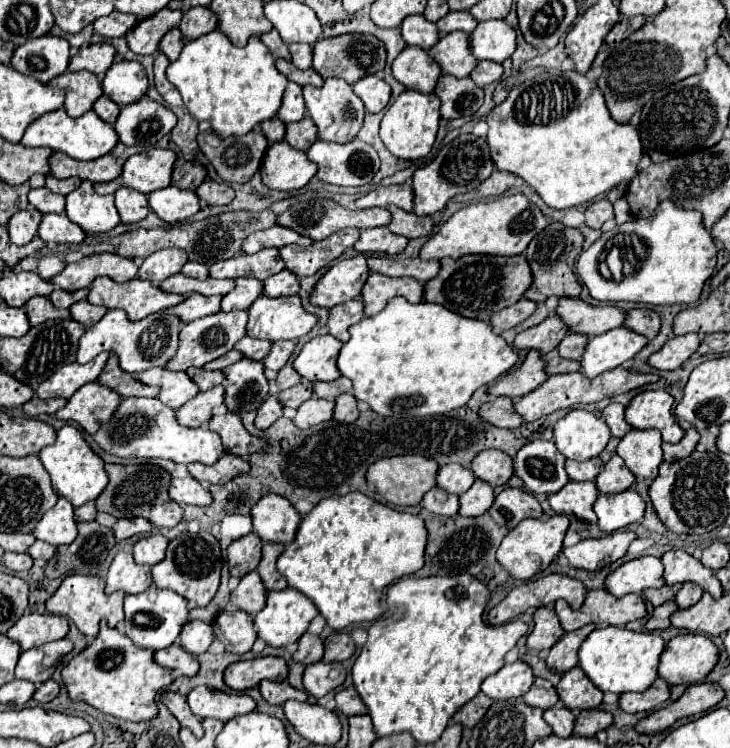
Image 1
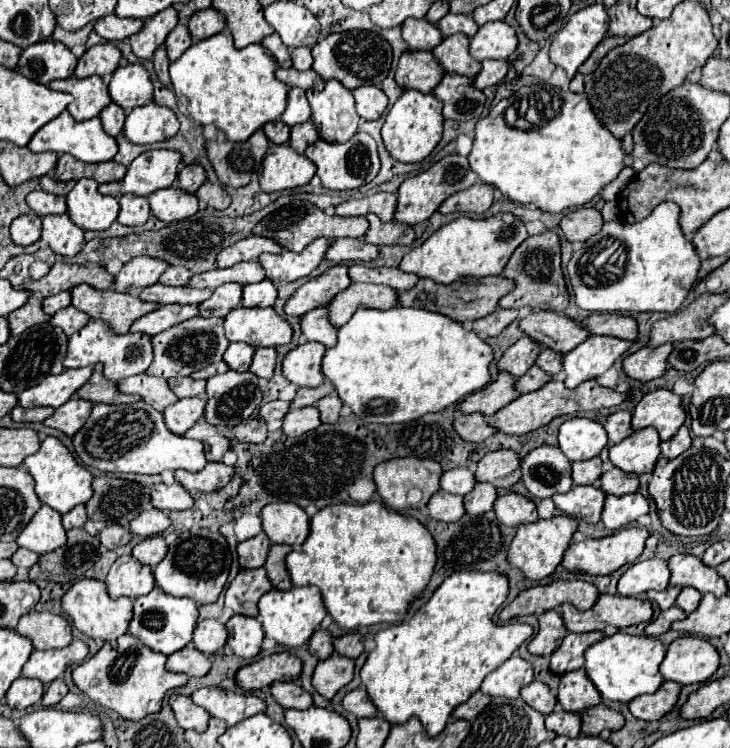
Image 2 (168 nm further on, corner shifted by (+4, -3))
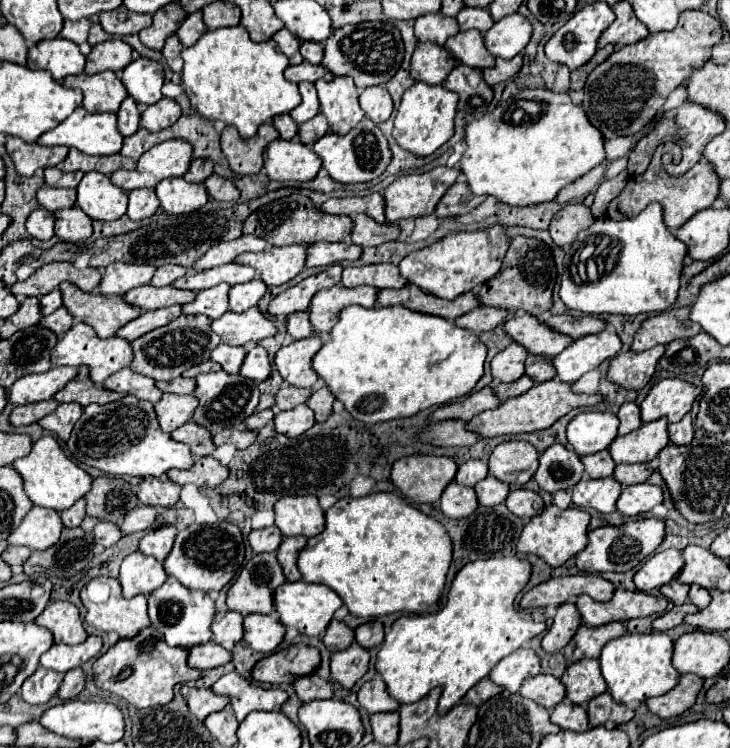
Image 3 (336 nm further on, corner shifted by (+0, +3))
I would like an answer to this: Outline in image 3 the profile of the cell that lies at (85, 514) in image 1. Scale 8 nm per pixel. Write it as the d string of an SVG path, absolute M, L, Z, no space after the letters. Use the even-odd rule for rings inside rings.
M80 498L72 508L64 510L60 514L64 526L80 526L82 520L84 520L84 516L86 516L86 500L84 498Z

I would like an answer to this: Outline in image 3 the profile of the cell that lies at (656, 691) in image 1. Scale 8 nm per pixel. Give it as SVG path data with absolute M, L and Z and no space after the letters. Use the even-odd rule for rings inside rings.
M686 674L686 676L680 676L680 680L678 680L676 688L672 688L672 692L666 692L664 696L648 698L646 706L652 714L656 714L660 718L680 716L684 710L688 710L694 704L700 688L702 688L702 678L698 678L694 674Z

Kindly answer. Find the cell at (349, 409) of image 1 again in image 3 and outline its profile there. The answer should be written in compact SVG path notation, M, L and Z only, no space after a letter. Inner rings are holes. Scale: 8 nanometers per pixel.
M322 386L322 388L316 388L312 392L312 396L308 398L308 406L316 412L316 422L324 422L330 414L332 414L332 404L334 404L334 396L332 392L328 392L328 386Z

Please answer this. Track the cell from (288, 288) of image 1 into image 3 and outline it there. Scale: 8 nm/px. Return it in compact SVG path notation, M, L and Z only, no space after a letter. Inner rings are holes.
M254 278L246 284L236 284L230 290L230 310L244 312L258 304L258 300L266 294L266 284L260 278Z

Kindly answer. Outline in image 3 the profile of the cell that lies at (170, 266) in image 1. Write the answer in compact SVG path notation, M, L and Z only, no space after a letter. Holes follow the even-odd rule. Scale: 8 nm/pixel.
M126 262L108 264L102 276L102 282L98 286L98 292L108 296L112 294L124 296L128 290L136 286L150 284L154 272L156 272L156 266L150 266L150 264L126 264Z

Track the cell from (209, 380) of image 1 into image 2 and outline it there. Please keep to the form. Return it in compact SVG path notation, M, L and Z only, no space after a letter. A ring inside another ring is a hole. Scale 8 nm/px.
M172 378L168 380L168 386L178 398L186 396L204 396L206 380L192 380L192 378Z

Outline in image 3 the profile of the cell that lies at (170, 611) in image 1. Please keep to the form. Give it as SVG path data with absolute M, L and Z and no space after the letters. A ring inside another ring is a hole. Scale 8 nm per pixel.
M168 578L158 590L148 596L148 616L152 620L152 628L164 634L168 646L192 648L198 644L206 644L212 638L210 624L214 612L214 600L206 592L188 590L174 578Z

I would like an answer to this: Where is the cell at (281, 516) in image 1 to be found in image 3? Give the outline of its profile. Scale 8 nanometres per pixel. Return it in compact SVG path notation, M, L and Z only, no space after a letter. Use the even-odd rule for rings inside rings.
M284 496L274 504L276 512L276 526L280 528L282 536L316 536L324 530L324 510L318 506L316 496Z

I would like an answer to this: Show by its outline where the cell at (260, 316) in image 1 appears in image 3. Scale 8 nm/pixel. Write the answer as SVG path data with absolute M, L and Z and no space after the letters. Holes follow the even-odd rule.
M252 306L246 312L226 312L222 318L212 320L212 330L230 346L254 346L278 332L274 322L266 318L258 306Z

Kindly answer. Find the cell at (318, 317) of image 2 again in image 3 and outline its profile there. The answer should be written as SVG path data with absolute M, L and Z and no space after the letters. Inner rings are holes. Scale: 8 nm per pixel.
M308 310L296 312L296 314L290 314L290 316L288 316L288 332L290 332L296 340L308 338L308 336L316 336L316 332L314 332L314 328L312 328L312 324L310 324Z

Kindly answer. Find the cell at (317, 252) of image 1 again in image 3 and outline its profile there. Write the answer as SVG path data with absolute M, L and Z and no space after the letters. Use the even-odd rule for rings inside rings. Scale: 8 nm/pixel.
M292 244L280 248L272 246L270 250L256 254L248 252L238 256L236 262L256 268L258 276L268 286L280 286L304 270L306 256L308 256L308 244Z

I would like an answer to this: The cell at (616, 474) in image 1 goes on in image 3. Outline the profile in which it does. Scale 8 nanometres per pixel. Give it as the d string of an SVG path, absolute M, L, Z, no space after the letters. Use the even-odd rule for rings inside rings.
M620 464L614 470L614 478L622 484L622 486L634 486L640 482L646 482L652 474L650 464Z

